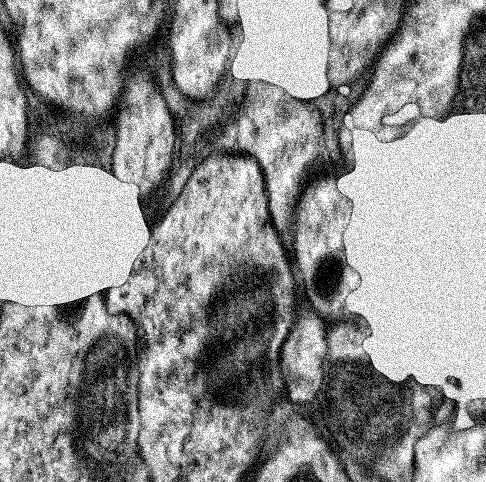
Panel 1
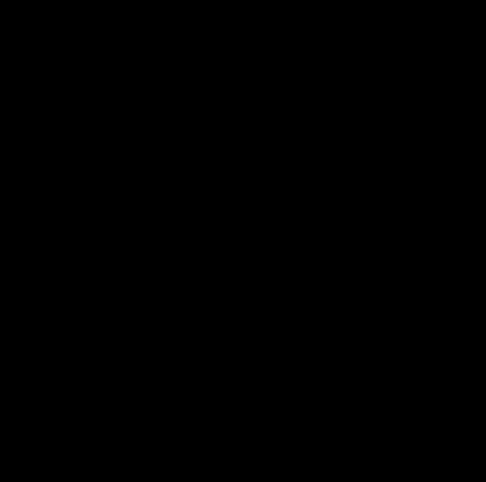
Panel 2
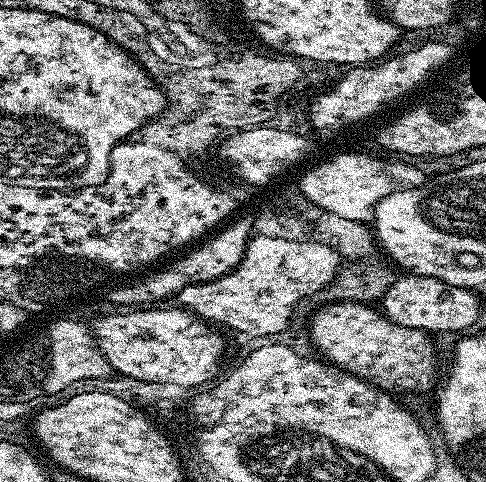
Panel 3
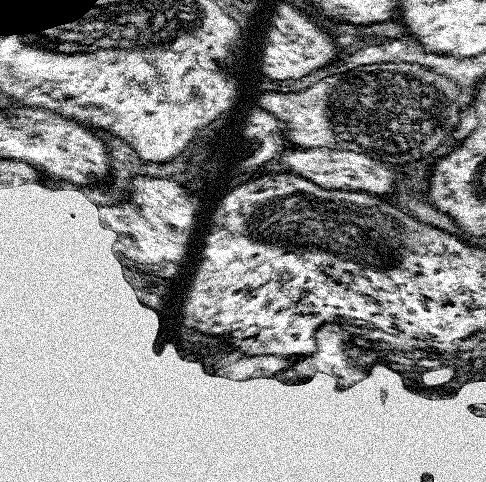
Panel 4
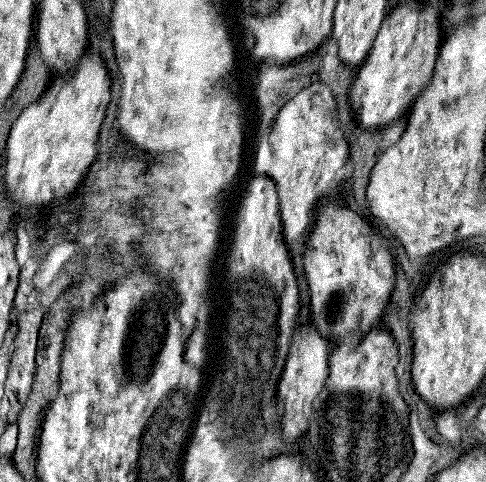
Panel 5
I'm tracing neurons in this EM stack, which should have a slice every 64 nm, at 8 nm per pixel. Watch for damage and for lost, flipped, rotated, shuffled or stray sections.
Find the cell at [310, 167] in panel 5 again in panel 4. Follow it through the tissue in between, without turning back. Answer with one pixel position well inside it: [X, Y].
[172, 224]

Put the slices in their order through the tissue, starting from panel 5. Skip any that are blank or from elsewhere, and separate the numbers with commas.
5, 1, 4, 3

